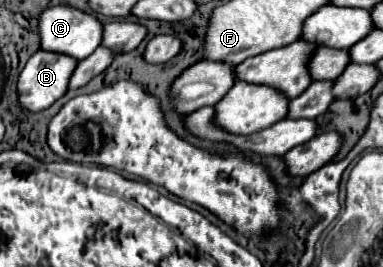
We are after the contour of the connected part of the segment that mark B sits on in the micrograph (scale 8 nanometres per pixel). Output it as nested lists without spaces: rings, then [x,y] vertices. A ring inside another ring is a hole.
[[[35,52],[17,78],[19,106],[29,112],[49,108],[67,92],[69,78],[75,70],[75,58],[53,52]]]

